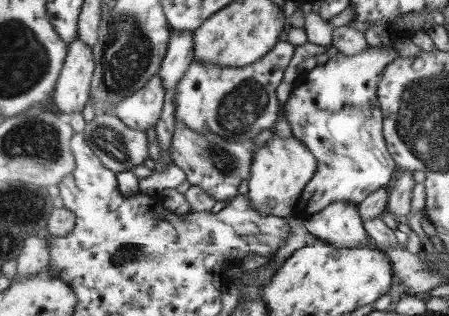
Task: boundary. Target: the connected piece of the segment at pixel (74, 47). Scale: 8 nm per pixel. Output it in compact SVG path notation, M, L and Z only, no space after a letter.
M80 37L70 44L69 48L53 95L55 107L64 115L86 108L96 68L93 49Z

